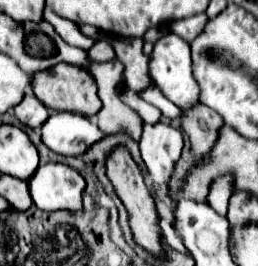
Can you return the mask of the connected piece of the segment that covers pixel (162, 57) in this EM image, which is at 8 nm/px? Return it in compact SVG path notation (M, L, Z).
M168 33L156 41L152 59L150 59L150 75L154 83L160 87L166 99L170 99L182 111L190 111L194 105L200 103L200 87L192 75L192 59L190 59L190 45L178 37L176 33Z

